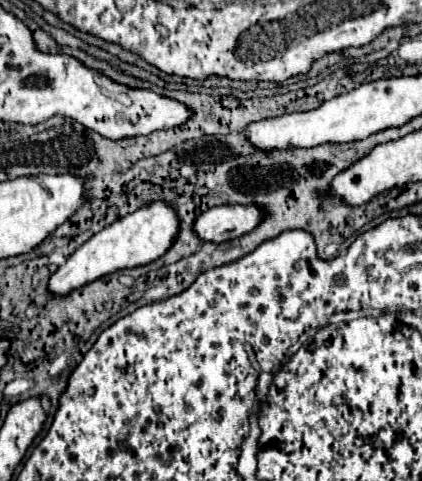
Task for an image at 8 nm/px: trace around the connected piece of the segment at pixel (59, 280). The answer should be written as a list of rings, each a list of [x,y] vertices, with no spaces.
[[[153,202],[133,214],[127,214],[125,218],[119,218],[117,222],[97,232],[73,256],[69,256],[65,264],[59,266],[59,270],[51,276],[49,290],[53,290],[53,294],[69,294],[69,290],[85,286],[93,282],[93,278],[101,278],[123,268],[149,264],[167,252],[177,230],[177,214],[173,214],[173,208],[165,202]]]

